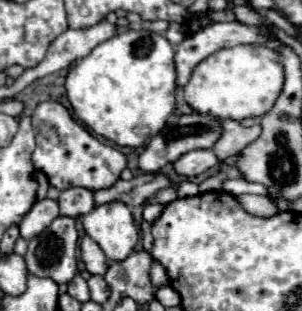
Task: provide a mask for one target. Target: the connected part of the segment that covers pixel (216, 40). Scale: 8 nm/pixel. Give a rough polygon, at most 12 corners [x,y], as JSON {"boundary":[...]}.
{"boundary":[[212,23],[186,35],[176,49],[176,85],[222,47],[264,43],[258,27]]}

